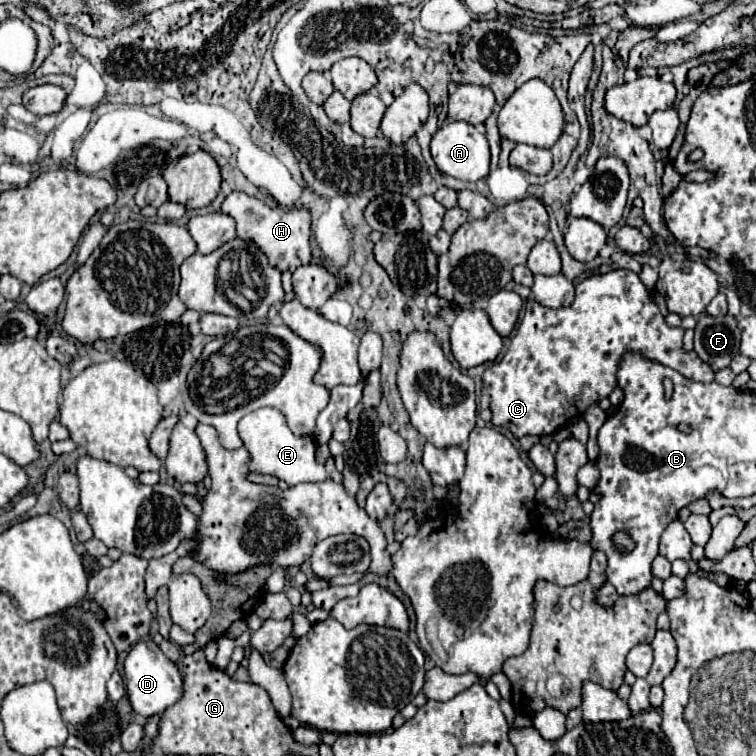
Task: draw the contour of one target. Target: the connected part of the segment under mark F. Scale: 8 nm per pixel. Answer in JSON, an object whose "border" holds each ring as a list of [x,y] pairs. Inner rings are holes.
{"border":[[[703,313],[695,327],[695,353],[713,371],[729,367],[731,359],[739,353],[741,331],[737,319],[731,315],[711,317]]]}

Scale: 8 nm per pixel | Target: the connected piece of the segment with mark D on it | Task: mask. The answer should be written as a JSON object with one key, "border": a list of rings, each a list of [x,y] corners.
{"border":[[[151,639],[139,641],[129,651],[123,673],[125,673],[125,687],[127,687],[127,697],[131,701],[131,707],[143,719],[161,715],[165,709],[173,707],[183,695],[183,679],[177,665],[171,659],[167,659]]]}

